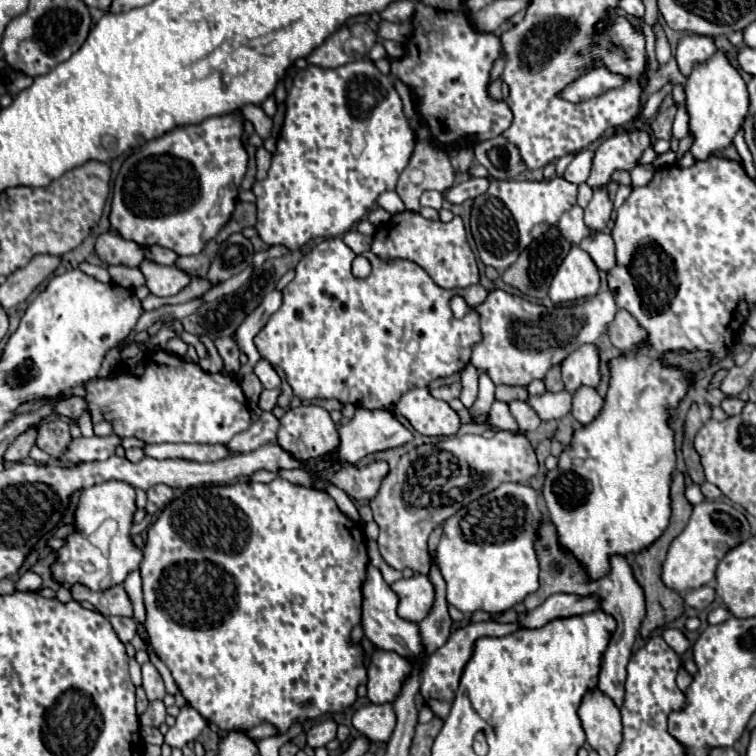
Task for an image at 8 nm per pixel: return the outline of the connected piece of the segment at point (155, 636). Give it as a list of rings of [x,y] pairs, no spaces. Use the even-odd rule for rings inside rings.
[[[276,477],[270,483],[250,483],[250,481],[244,481],[244,483],[232,483],[232,485],[202,485],[202,487],[192,487],[192,489],[186,489],[180,497],[172,499],[166,505],[166,509],[158,515],[158,519],[154,521],[154,525],[148,529],[148,537],[146,537],[146,545],[144,545],[144,557],[142,557],[142,563],[140,563],[140,567],[142,567],[144,607],[146,607],[146,631],[148,631],[148,637],[150,637],[150,643],[154,647],[156,655],[170,669],[170,673],[172,673],[178,689],[182,691],[184,699],[188,701],[188,705],[194,707],[208,723],[218,725],[222,731],[232,731],[232,729],[252,729],[258,723],[268,721],[268,723],[276,725],[280,733],[286,733],[288,727],[294,721],[306,723],[308,719],[316,719],[316,717],[320,717],[324,713],[336,713],[336,711],[348,709],[356,701],[356,689],[358,689],[358,685],[368,681],[366,679],[366,667],[364,667],[364,649],[362,649],[362,645],[352,645],[350,643],[350,631],[352,631],[354,625],[360,623],[360,617],[362,617],[362,591],[360,591],[360,585],[364,583],[366,565],[368,565],[368,551],[366,551],[366,535],[364,535],[362,527],[356,521],[348,519],[336,507],[336,503],[332,501],[332,497],[326,491],[320,491],[320,489],[314,489],[314,487],[292,485],[290,481],[284,481],[282,477]]]

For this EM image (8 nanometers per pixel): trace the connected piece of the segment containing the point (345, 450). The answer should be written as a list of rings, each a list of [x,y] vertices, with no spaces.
[[[356,409],[356,415],[346,423],[338,427],[340,433],[340,447],[336,453],[336,459],[342,463],[358,463],[362,457],[376,453],[376,451],[384,451],[390,447],[398,447],[404,445],[408,441],[414,439],[412,431],[408,427],[404,427],[390,411],[386,409]]]

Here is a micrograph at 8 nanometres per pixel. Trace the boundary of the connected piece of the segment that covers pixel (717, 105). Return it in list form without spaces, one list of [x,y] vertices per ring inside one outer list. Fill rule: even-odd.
[[[718,49],[708,61],[694,65],[686,79],[686,107],[690,115],[690,133],[694,135],[694,145],[690,147],[694,159],[706,159],[732,143],[748,113],[748,89],[724,51]]]

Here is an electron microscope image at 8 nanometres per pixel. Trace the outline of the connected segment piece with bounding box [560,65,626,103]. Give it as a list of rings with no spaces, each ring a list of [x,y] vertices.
[[[598,65],[598,67],[588,69],[586,73],[582,73],[576,81],[568,83],[560,91],[560,97],[570,101],[570,103],[582,103],[582,101],[600,97],[602,93],[606,93],[610,89],[622,87],[624,81],[626,81],[624,75],[608,71],[606,65]]]

